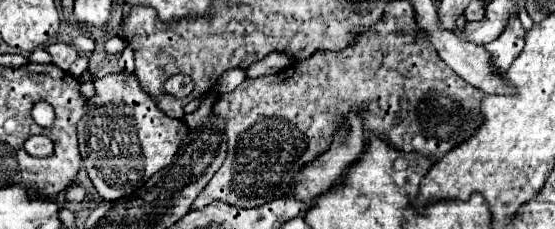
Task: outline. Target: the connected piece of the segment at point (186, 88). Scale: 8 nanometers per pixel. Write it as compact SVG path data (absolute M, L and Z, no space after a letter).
M175 74L165 82L165 92L175 98L185 98L191 94L191 90L193 90L193 82L189 80L189 76L183 74Z

